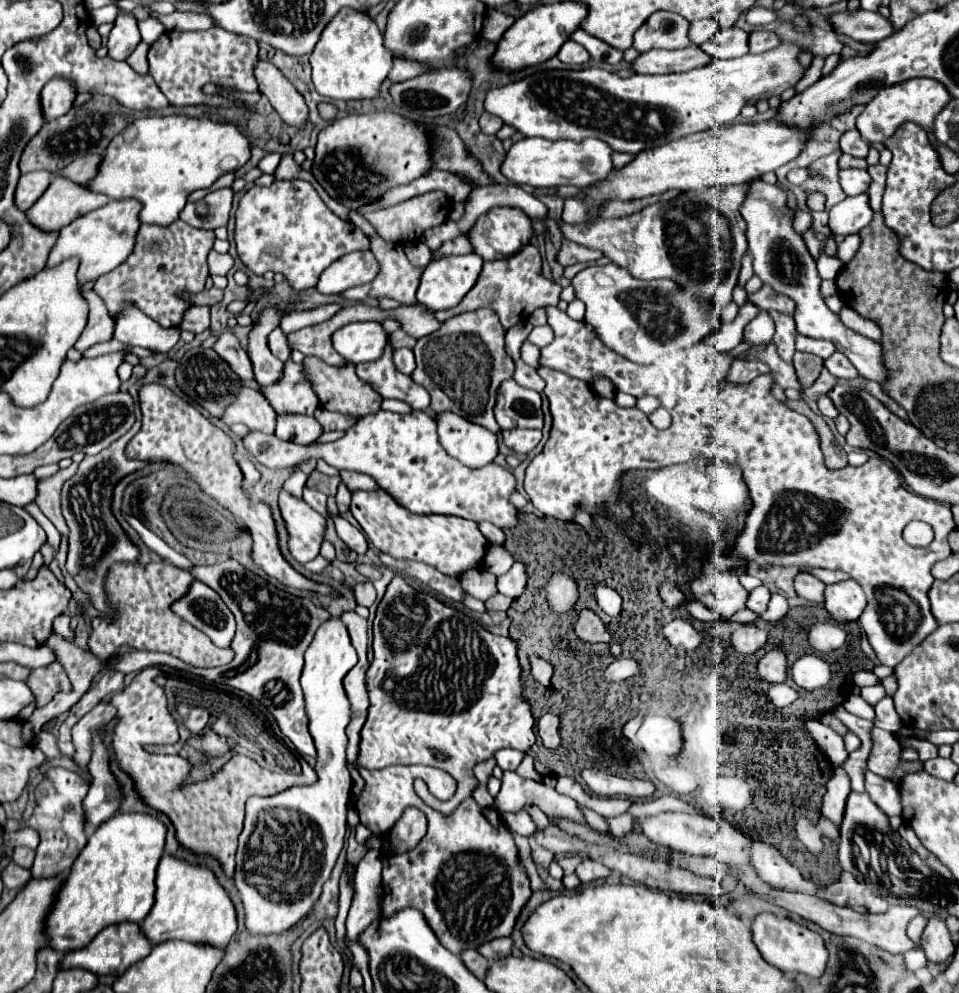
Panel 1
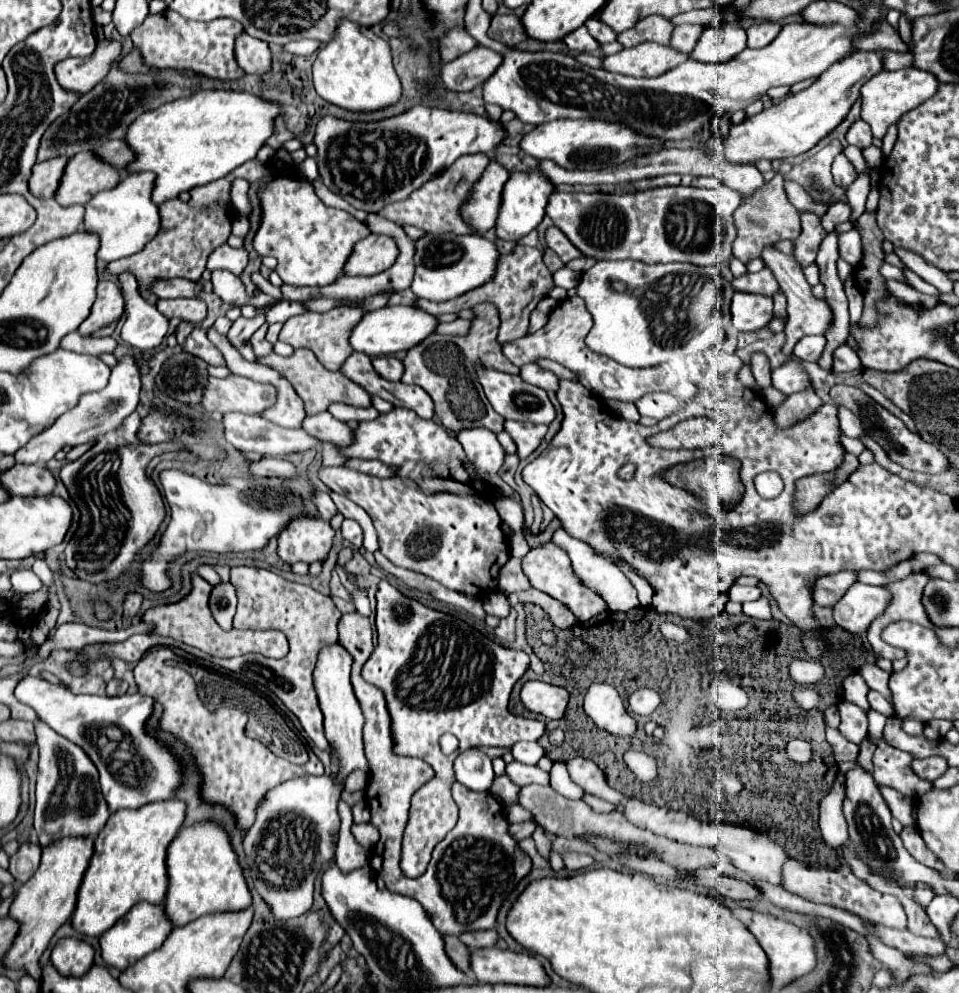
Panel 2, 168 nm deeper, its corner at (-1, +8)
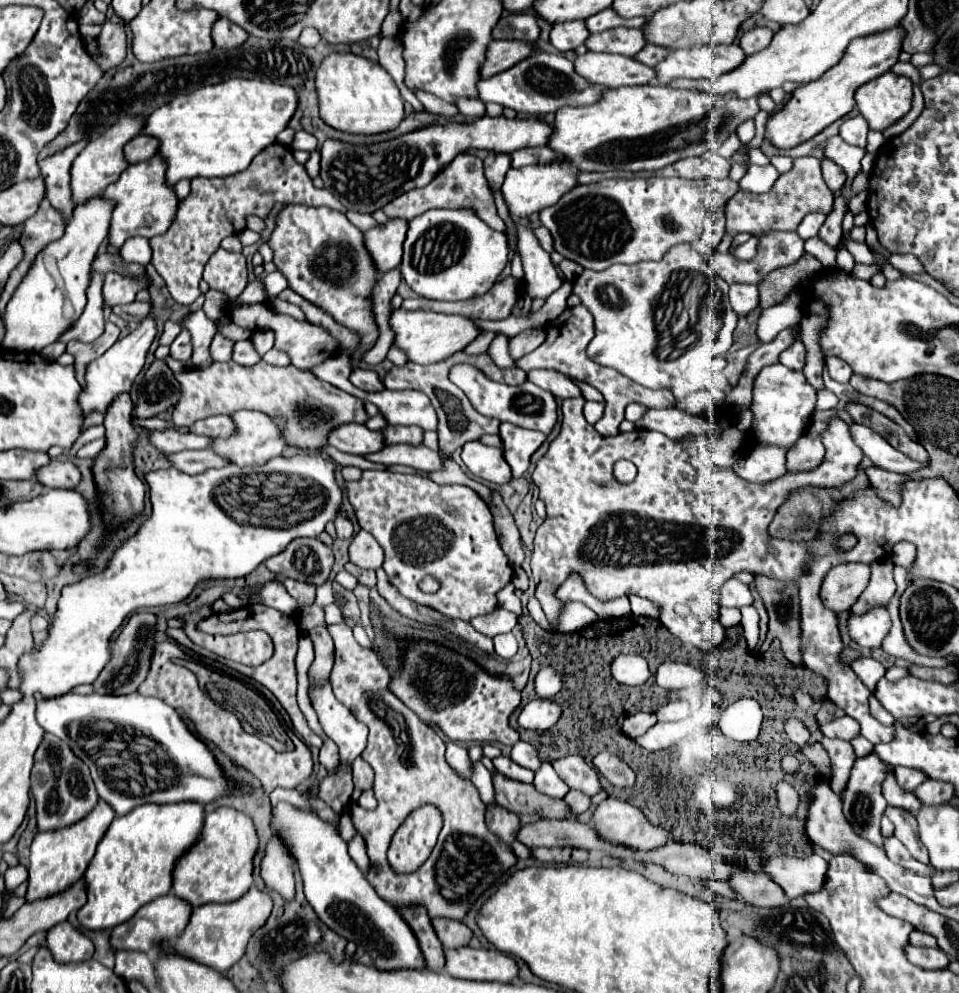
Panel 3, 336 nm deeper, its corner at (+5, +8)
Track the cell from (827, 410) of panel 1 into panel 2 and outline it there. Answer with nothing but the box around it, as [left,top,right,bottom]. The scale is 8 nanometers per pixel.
[838,407,864,439]

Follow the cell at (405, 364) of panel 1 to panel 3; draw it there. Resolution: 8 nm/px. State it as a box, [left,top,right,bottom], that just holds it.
[350,369,384,393]

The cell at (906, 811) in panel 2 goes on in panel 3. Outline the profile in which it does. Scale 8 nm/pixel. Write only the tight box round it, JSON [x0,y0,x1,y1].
[884,807,928,863]

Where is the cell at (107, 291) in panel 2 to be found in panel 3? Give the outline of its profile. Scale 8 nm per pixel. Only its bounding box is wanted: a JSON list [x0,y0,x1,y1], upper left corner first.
[102,271,152,307]

